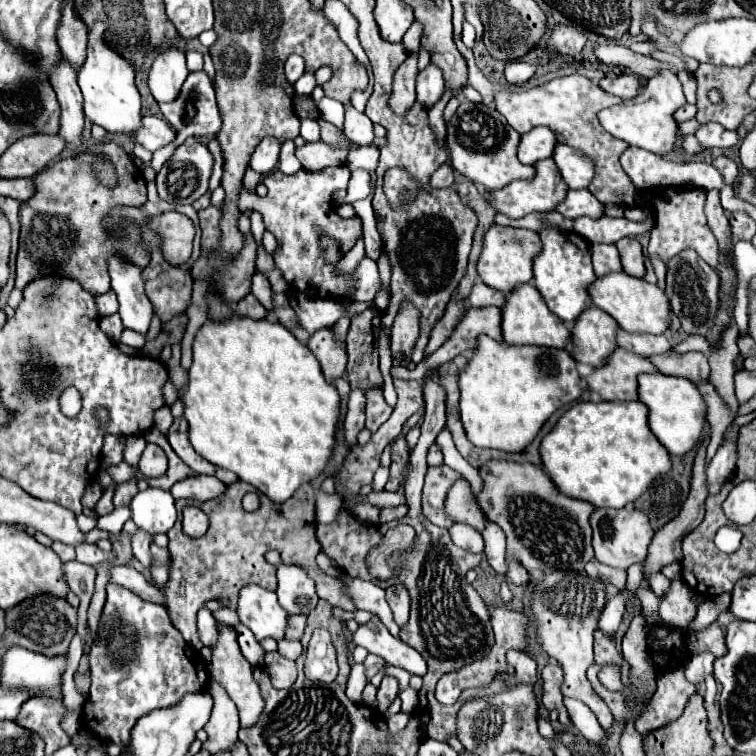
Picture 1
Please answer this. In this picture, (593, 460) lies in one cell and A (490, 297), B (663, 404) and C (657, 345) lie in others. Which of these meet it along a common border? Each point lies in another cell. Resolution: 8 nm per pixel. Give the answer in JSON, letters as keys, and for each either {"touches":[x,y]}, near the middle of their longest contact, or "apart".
{"A":"apart","B":{"touches":[651,429]},"C":"apart"}

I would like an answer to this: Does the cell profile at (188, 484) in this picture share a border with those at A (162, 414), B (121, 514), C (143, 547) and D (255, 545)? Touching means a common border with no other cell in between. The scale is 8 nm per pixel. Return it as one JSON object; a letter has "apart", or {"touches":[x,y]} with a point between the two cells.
{"A":"apart","B":"apart","C":"apart","D":{"touches":[202,501]}}

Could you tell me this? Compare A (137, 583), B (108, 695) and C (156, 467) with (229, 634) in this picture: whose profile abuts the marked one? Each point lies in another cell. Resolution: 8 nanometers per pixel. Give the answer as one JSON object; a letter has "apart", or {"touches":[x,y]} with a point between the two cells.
{"A":"apart","B":{"touches":[208,673]},"C":"apart"}

